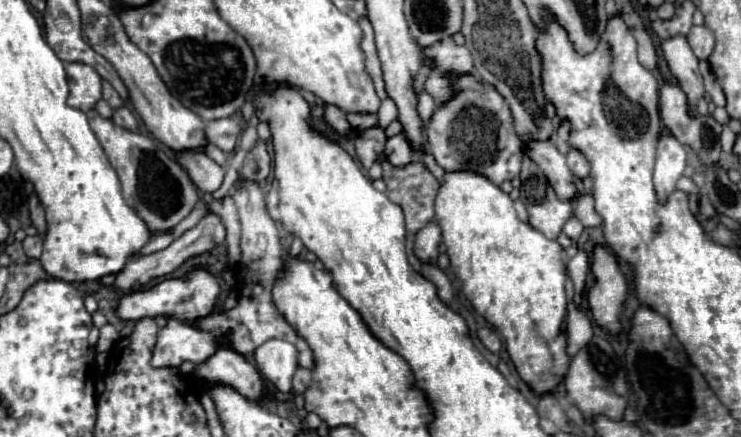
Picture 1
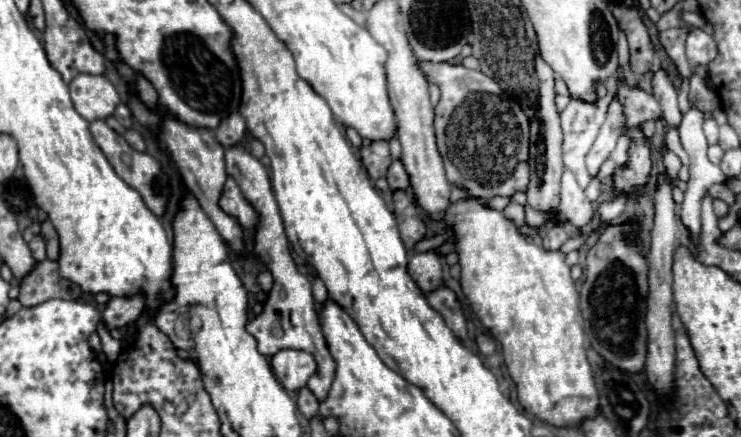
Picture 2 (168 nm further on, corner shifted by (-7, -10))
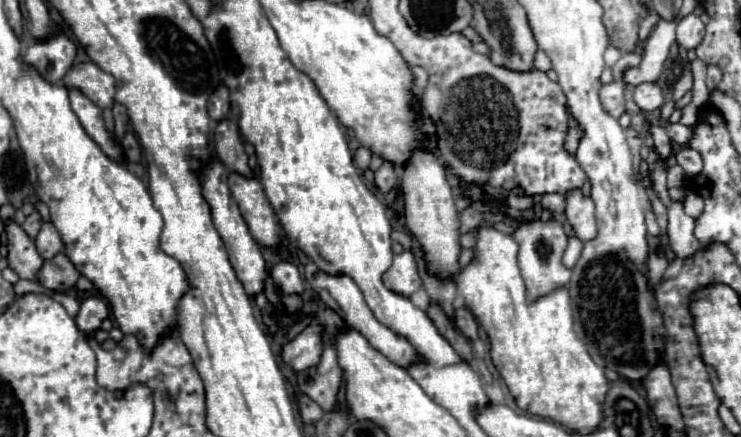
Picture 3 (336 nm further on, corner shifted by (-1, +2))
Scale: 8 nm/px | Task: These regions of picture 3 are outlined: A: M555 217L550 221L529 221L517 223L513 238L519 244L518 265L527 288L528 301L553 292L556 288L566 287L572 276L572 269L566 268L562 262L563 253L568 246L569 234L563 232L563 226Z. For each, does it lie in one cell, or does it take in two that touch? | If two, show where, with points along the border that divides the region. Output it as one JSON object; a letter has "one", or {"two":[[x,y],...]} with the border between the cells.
{"A":"one"}

